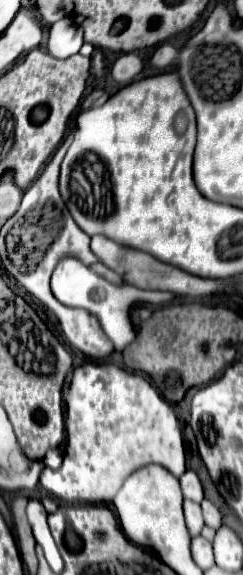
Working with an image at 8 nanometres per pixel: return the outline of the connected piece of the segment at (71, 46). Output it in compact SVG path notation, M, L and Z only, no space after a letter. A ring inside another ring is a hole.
M63 18L51 26L47 52L53 58L63 60L77 54L81 48L81 42L83 42L83 28L77 26L73 20Z

